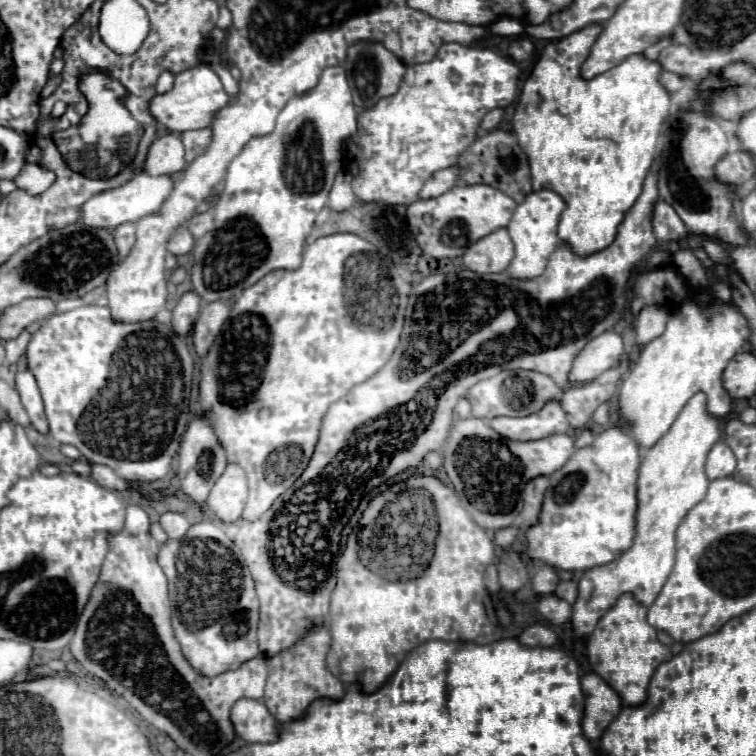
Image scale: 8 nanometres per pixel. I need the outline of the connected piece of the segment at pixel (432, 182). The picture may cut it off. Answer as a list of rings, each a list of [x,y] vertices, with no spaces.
[[[446,168],[446,170],[438,170],[420,190],[420,198],[428,200],[428,198],[436,198],[440,194],[444,194],[446,190],[454,188],[458,184],[458,170],[454,168]]]

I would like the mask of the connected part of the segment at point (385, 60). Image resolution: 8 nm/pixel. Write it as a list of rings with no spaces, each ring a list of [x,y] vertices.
[[[368,40],[350,44],[348,56],[342,62],[342,68],[346,70],[346,78],[348,78],[348,84],[352,90],[354,104],[360,110],[366,110],[366,108],[374,106],[374,102],[378,102],[380,98],[394,94],[400,86],[404,72],[406,72],[404,62],[398,56],[394,56],[382,42],[368,42]]]

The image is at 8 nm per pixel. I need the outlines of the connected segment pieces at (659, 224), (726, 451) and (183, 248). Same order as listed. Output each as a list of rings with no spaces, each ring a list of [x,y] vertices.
[[[658,200],[652,208],[652,230],[654,230],[654,236],[660,240],[660,242],[666,242],[666,240],[680,240],[682,236],[688,234],[684,222],[678,218],[676,210],[664,202],[664,200]]]
[[[716,442],[706,458],[706,476],[708,480],[726,478],[736,470],[736,458],[724,442]]]
[[[180,226],[180,228],[176,228],[174,236],[168,242],[168,252],[174,256],[182,256],[182,254],[188,254],[192,250],[192,246],[194,246],[194,236],[190,234],[190,230],[186,226]]]

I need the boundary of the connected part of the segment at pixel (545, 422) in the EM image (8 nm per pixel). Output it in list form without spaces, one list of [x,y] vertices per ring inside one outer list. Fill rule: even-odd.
[[[548,402],[540,412],[526,418],[494,418],[488,426],[508,440],[540,440],[556,432],[568,432],[570,424],[560,402]]]

